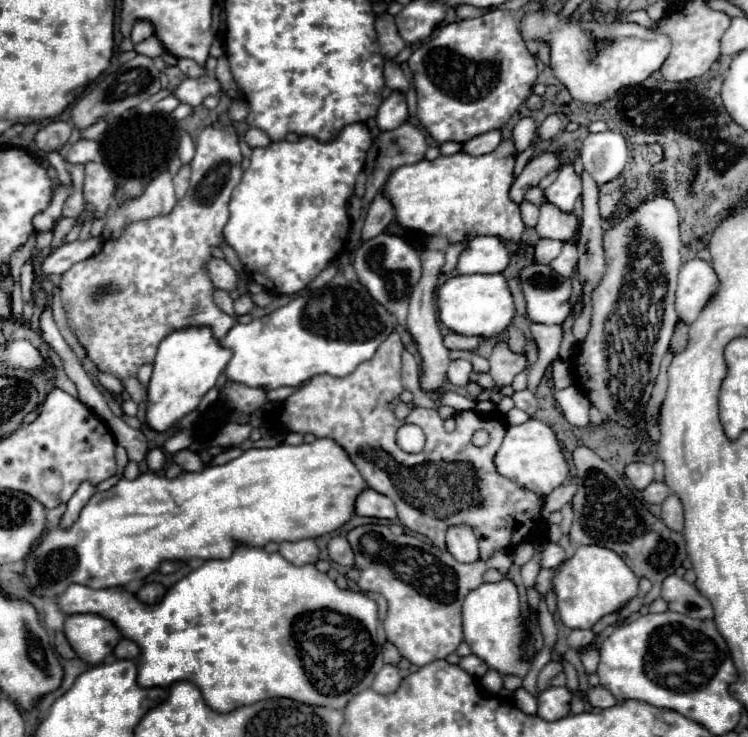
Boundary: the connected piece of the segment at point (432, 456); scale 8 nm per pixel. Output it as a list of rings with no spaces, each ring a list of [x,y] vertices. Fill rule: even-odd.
[[[392,330],[390,336],[378,346],[376,354],[370,360],[362,362],[350,376],[334,378],[334,376],[322,374],[322,376],[314,376],[304,386],[300,386],[292,396],[288,396],[278,406],[276,420],[274,420],[274,414],[268,416],[270,424],[278,432],[314,434],[316,438],[330,438],[336,444],[340,444],[350,456],[350,460],[354,462],[354,466],[358,468],[358,472],[362,474],[362,478],[366,480],[368,488],[384,496],[390,496],[390,500],[396,504],[398,520],[402,522],[402,526],[410,528],[416,534],[428,536],[436,548],[446,550],[444,536],[450,524],[468,524],[474,528],[474,534],[480,540],[480,558],[488,558],[496,550],[516,548],[520,542],[528,540],[534,534],[542,518],[544,502],[538,496],[534,496],[534,492],[522,490],[512,480],[506,480],[504,476],[500,476],[494,468],[494,462],[492,462],[494,452],[500,448],[504,434],[506,434],[504,420],[496,416],[482,416],[476,410],[466,410],[466,412],[456,414],[456,430],[446,432],[442,426],[444,420],[438,416],[436,410],[418,408],[418,406],[412,408],[410,416],[406,416],[404,420],[398,420],[394,416],[394,408],[396,408],[396,382],[400,380],[394,376],[400,376],[402,350],[404,346],[402,346],[400,334]],[[402,422],[416,424],[424,430],[426,446],[420,454],[408,454],[398,448],[394,436],[396,436],[396,430],[402,426]],[[476,430],[486,430],[490,434],[490,442],[482,448],[472,444],[472,434]]]

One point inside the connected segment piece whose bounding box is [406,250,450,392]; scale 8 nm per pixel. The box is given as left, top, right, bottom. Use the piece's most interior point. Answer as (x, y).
(422, 324)

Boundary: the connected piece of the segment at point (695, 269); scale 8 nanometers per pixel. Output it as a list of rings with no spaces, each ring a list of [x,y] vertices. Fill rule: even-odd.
[[[690,260],[682,266],[676,290],[676,312],[680,320],[692,324],[718,290],[718,276],[710,262]]]

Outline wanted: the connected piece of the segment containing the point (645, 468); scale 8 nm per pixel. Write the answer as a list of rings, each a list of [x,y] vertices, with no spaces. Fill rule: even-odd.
[[[632,462],[626,466],[626,476],[634,488],[644,490],[654,480],[654,468],[646,462]]]

